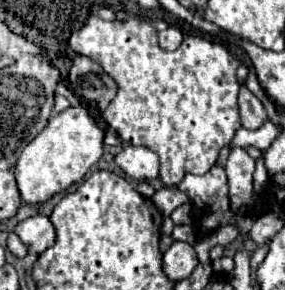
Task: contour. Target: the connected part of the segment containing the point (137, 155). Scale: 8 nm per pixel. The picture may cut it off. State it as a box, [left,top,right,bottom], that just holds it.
[115,146,159,182]

